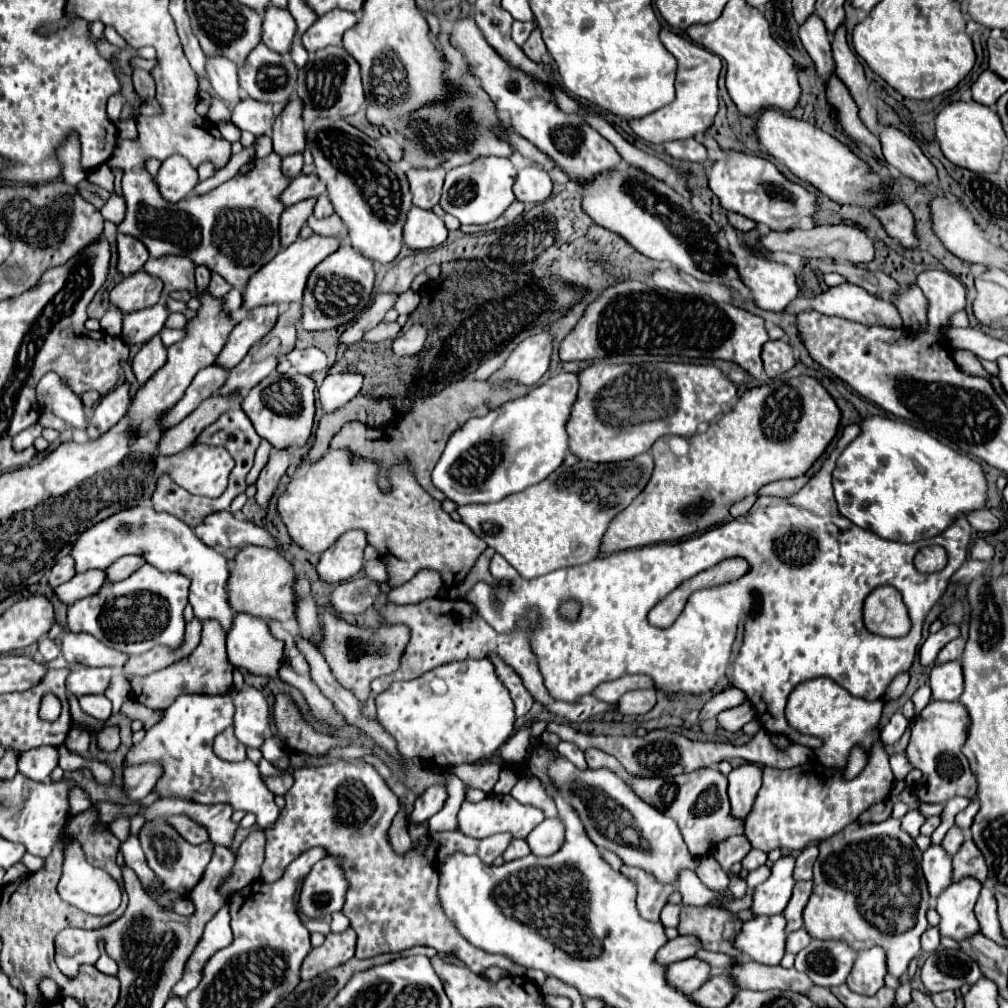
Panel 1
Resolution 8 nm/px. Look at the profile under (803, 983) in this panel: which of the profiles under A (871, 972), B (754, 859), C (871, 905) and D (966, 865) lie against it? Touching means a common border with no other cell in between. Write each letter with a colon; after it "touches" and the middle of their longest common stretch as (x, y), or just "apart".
A: apart
B: apart
C: apart
D: apart

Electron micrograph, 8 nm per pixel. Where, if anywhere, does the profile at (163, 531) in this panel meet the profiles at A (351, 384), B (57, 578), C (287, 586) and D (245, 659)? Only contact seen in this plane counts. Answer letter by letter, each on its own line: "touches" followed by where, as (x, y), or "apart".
A: apart
B: touches (74, 563)
C: touches (227, 589)
D: touches (232, 622)

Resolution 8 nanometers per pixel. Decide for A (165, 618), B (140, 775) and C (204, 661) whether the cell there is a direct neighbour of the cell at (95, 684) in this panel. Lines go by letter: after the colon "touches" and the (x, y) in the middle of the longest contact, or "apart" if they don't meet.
A: apart
B: apart
C: apart

